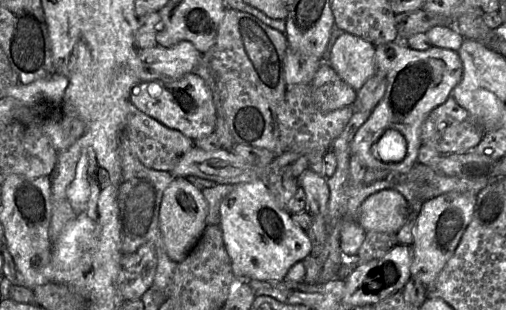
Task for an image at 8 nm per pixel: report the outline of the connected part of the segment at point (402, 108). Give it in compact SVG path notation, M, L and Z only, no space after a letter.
M397 41L379 45L375 48L375 64L377 69L376 73L384 73L387 77L386 92L384 94L384 97L381 99L381 102L372 111L370 117L362 124L362 126L357 131L351 145L351 155L358 156L366 164L367 168L370 167L391 172L405 173L411 170L412 167L417 163L419 149L422 146L422 126L424 121L433 109L443 104L452 95L453 89L461 81L463 75L462 62L458 52L454 50L432 46L427 50L419 51L408 47L402 41Z

